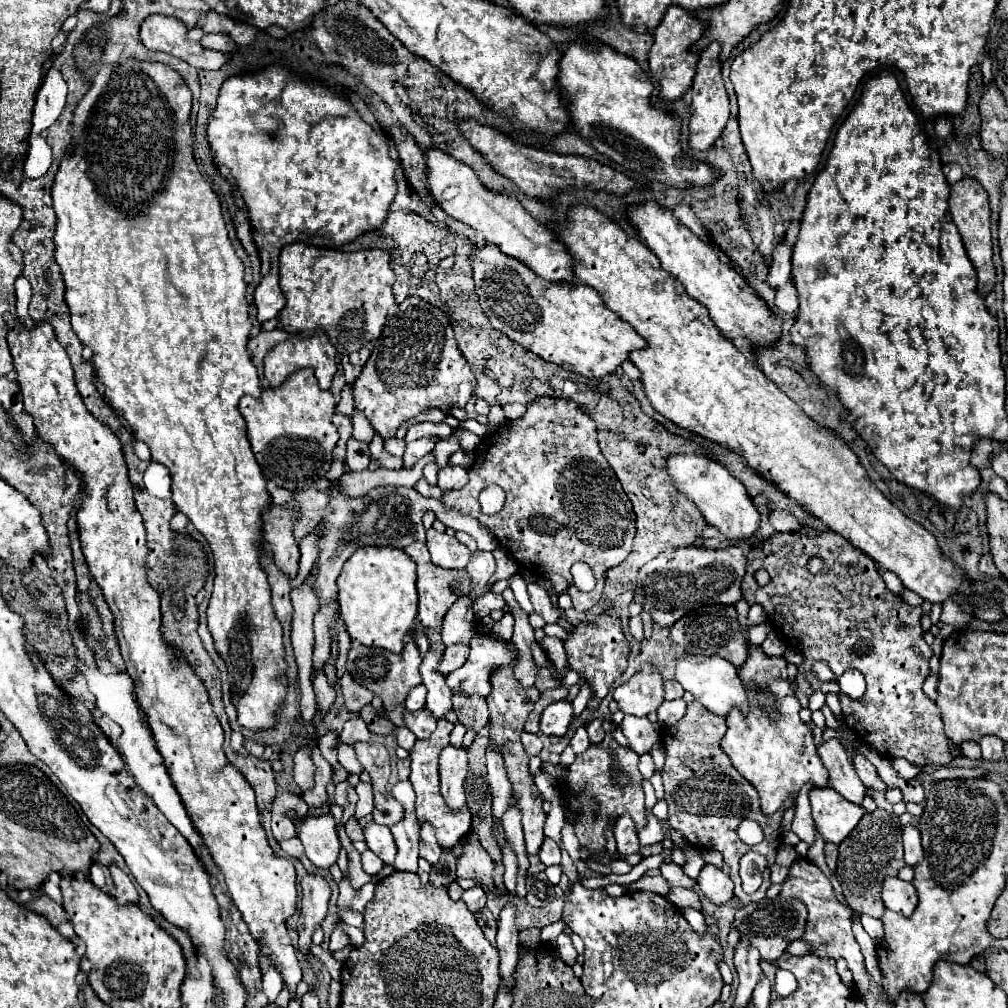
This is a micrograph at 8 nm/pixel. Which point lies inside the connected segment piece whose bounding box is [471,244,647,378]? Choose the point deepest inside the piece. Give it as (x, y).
(570, 326)

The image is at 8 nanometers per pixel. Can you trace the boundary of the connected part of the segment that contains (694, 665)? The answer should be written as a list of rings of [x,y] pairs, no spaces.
[[[687,654],[679,656],[675,660],[675,680],[695,696],[697,702],[701,702],[707,710],[727,716],[731,708],[739,708],[747,712],[747,692],[743,682],[737,678],[737,668],[723,660],[721,656],[701,656],[701,654]]]

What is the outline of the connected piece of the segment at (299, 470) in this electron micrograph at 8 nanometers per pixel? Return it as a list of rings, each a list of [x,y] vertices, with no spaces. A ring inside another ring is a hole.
[[[311,368],[293,372],[285,384],[265,388],[261,398],[243,396],[239,412],[247,422],[247,438],[257,464],[267,480],[291,492],[307,490],[331,466],[331,452],[339,440],[331,418],[335,414],[335,398],[329,390],[321,390]]]

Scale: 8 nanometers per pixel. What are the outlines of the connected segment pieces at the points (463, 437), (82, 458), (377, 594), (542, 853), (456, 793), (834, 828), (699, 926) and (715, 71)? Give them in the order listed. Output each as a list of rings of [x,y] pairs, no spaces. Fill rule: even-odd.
[[[455,428],[451,436],[455,436],[455,438],[459,440],[461,448],[464,450],[475,450],[475,446],[481,442],[481,438],[479,438],[479,436],[475,436],[473,432],[463,430],[463,428]]]
[[[15,320],[7,332],[7,344],[23,394],[23,408],[33,418],[37,436],[51,444],[57,456],[83,480],[85,498],[77,510],[81,548],[115,616],[115,634],[125,670],[135,684],[137,702],[147,716],[171,782],[213,862],[221,870],[229,898],[241,912],[251,936],[273,960],[293,1000],[295,988],[301,982],[301,966],[287,936],[285,920],[295,914],[295,868],[291,860],[273,854],[259,822],[255,792],[223,754],[223,728],[211,708],[201,678],[161,634],[159,594],[147,582],[145,558],[149,548],[143,520],[133,500],[133,486],[127,478],[121,444],[85,408],[73,380],[69,356],[57,342],[51,324],[35,324],[29,332],[21,320]]]
[[[393,546],[357,548],[357,552],[345,562],[341,576],[337,578],[337,586],[341,618],[347,624],[351,640],[399,654],[405,646],[405,636],[415,626],[417,616],[413,560]]]
[[[545,838],[541,850],[539,850],[539,858],[545,866],[551,866],[551,864],[559,864],[561,862],[561,852],[559,852],[559,844],[551,838]]]
[[[447,746],[439,756],[439,774],[441,774],[441,794],[449,808],[459,810],[465,804],[463,780],[467,776],[467,750]]]
[[[829,786],[813,788],[809,792],[809,802],[811,802],[817,832],[827,842],[833,842],[833,844],[841,844],[841,840],[849,836],[849,832],[857,826],[857,822],[865,814],[861,806],[851,804],[849,800],[843,800],[843,796]]]
[[[685,908],[682,909],[681,912],[696,932],[699,932],[699,934],[705,932],[705,919],[699,911],[692,908]]]
[[[713,42],[701,52],[701,58],[697,64],[697,74],[695,74],[693,86],[691,86],[693,102],[691,102],[691,122],[689,122],[689,132],[691,132],[689,144],[695,150],[709,150],[715,144],[715,140],[721,136],[721,132],[729,120],[729,98],[727,98],[723,78],[721,78],[721,62],[719,62],[721,48],[719,46],[721,44]]]

